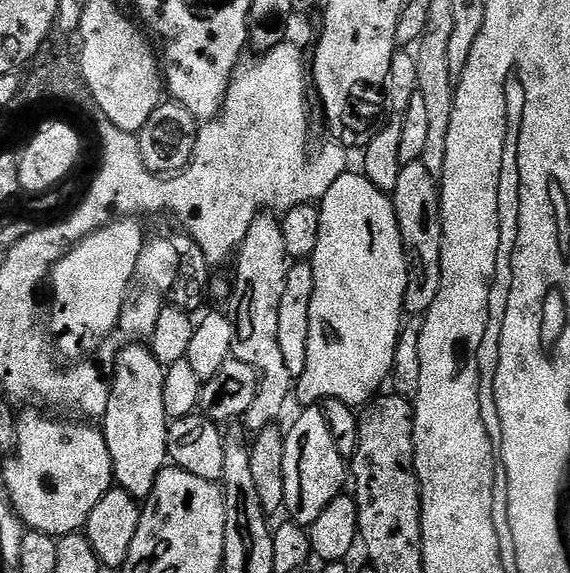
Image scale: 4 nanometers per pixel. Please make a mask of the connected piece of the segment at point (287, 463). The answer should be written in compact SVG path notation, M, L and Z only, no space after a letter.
M321 406L305 408L303 415L285 432L284 445L284 511L300 527L309 528L310 524L324 513L324 509L337 495L343 494L348 483L348 463L336 449L328 421Z

